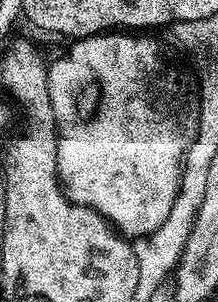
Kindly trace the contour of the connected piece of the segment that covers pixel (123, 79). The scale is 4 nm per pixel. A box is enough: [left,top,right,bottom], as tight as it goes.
[48,32,199,240]

